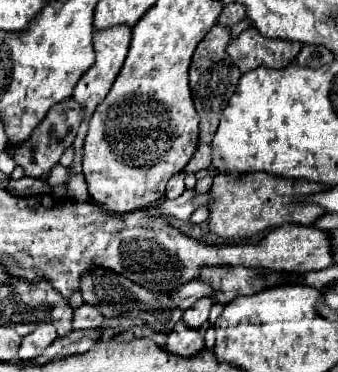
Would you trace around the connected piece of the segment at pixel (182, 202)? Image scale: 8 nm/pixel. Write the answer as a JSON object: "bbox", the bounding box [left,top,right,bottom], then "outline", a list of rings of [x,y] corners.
{"bbox":[157,190,209,220],"outline":[[[185,190],[179,198],[175,200],[165,200],[157,212],[167,212],[167,216],[173,216],[177,220],[189,220],[191,214],[199,208],[199,206],[207,206],[209,208],[209,192],[207,194],[199,194],[197,190]]]}

